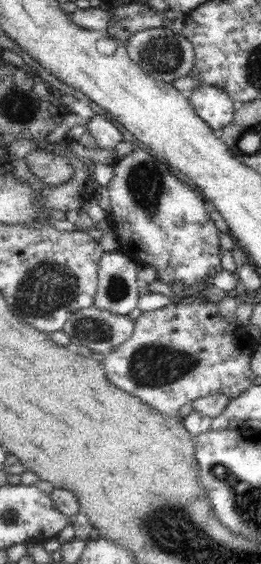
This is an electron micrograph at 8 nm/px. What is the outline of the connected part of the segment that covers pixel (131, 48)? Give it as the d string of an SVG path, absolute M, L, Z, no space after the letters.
M163 25L132 33L125 40L125 49L128 57L139 65L144 73L166 83L190 75L192 64L195 62L193 45L181 33L172 32Z

